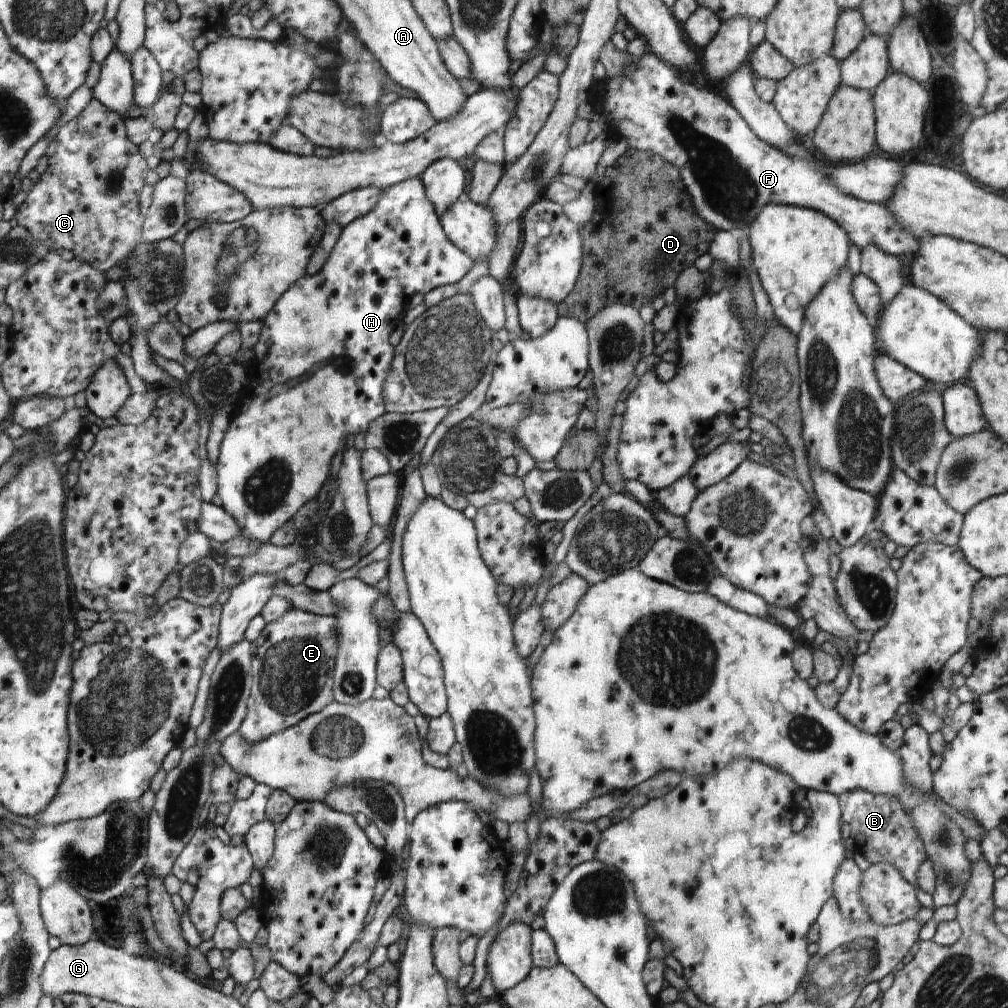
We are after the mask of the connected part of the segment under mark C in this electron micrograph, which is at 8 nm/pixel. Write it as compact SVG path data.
M93 98L84 112L58 128L45 156L48 156L48 168L17 208L14 219L18 225L30 230L30 234L44 242L51 252L60 248L70 250L74 257L82 258L101 272L120 265L140 243L140 230L146 220L138 208L146 162L137 144L129 139L125 119Z

